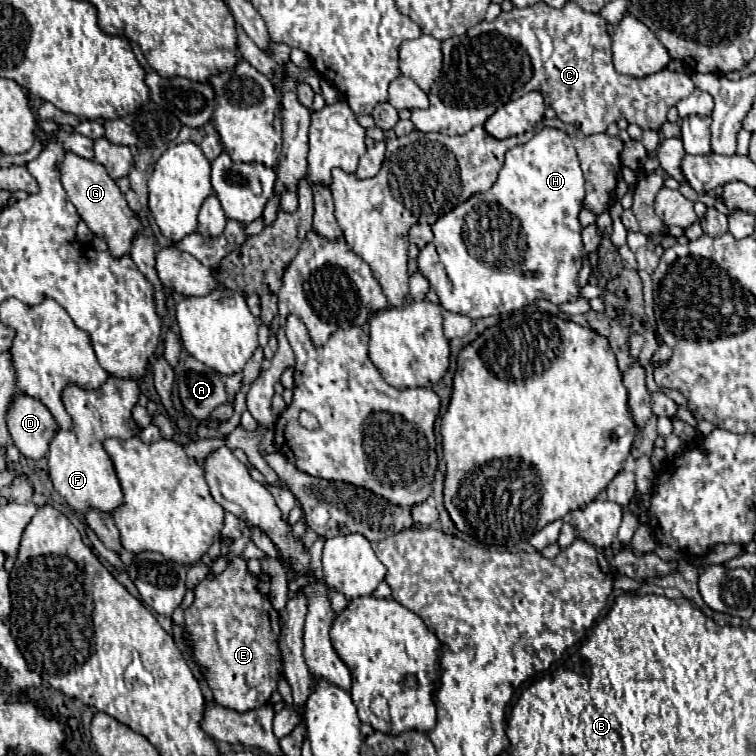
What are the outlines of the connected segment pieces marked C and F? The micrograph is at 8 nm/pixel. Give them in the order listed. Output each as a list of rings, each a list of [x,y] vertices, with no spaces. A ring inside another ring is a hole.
[[[537,2],[529,8],[501,12],[493,22],[483,20],[465,36],[445,40],[443,72],[429,92],[431,106],[427,110],[411,110],[411,122],[421,132],[465,134],[473,126],[483,124],[497,110],[497,102],[507,104],[509,100],[517,100],[525,92],[533,90],[545,96],[545,104],[557,112],[561,122],[573,124],[577,130],[589,136],[605,132],[607,126],[619,118],[627,118],[629,124],[637,124],[643,130],[659,130],[667,120],[667,110],[679,100],[687,98],[695,86],[687,74],[677,74],[667,68],[647,78],[619,74],[611,62],[611,36],[607,34],[607,22],[599,14],[585,12],[575,2],[567,2],[565,8],[559,10],[547,6],[545,2]]]
[[[111,376],[95,392],[85,392],[75,384],[65,388],[63,402],[73,418],[73,430],[59,430],[55,434],[49,446],[47,462],[55,490],[75,512],[87,514],[89,510],[99,510],[111,514],[123,504],[121,484],[115,474],[115,466],[103,448],[103,440],[107,438],[127,440],[139,434],[139,428],[131,418],[131,410],[137,404],[139,394],[141,394],[139,380],[115,376]]]

